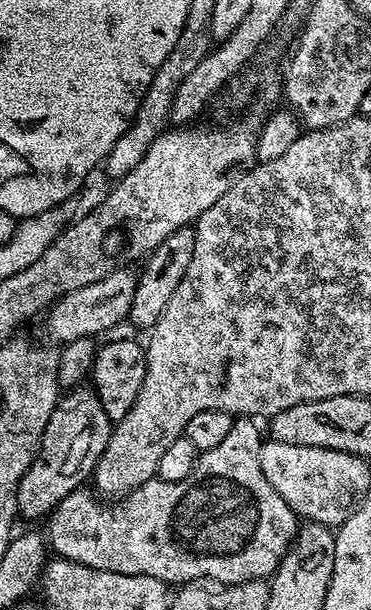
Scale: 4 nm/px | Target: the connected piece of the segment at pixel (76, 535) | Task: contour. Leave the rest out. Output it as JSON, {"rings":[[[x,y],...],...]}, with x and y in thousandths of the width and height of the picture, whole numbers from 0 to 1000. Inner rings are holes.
{"rings":[[[679,685],[628,687],[620,711],[609,711],[609,718],[598,718],[598,725],[588,725],[588,731],[547,736],[523,770],[509,780],[491,784],[491,790],[447,790],[429,784],[412,784],[383,790],[383,797],[372,797],[358,807],[342,807],[334,813],[305,818],[291,825],[283,825],[245,798],[218,797],[199,802],[189,810],[178,810],[178,816],[167,816],[167,823],[156,823],[151,833],[127,841],[124,890],[132,900],[154,913],[229,925],[253,934],[286,934],[307,941],[350,941],[353,944],[402,944],[404,948],[426,948],[456,961],[493,961],[520,954],[569,954],[574,959],[601,961],[609,957],[650,957],[666,951],[712,951],[730,946],[755,925],[755,916],[774,908],[776,897],[787,893],[787,885],[798,879],[803,846],[787,838],[787,831],[757,816],[749,803],[739,803],[739,797],[728,797],[728,790],[717,790],[717,777],[706,777],[706,764],[701,762],[706,702],[704,697],[698,702],[690,695],[698,693]]]}

